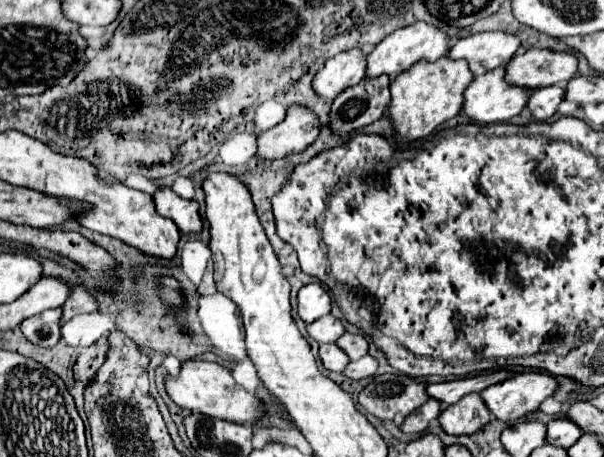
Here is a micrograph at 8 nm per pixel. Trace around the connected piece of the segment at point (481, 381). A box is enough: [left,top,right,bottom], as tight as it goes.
[427,372,513,404]

